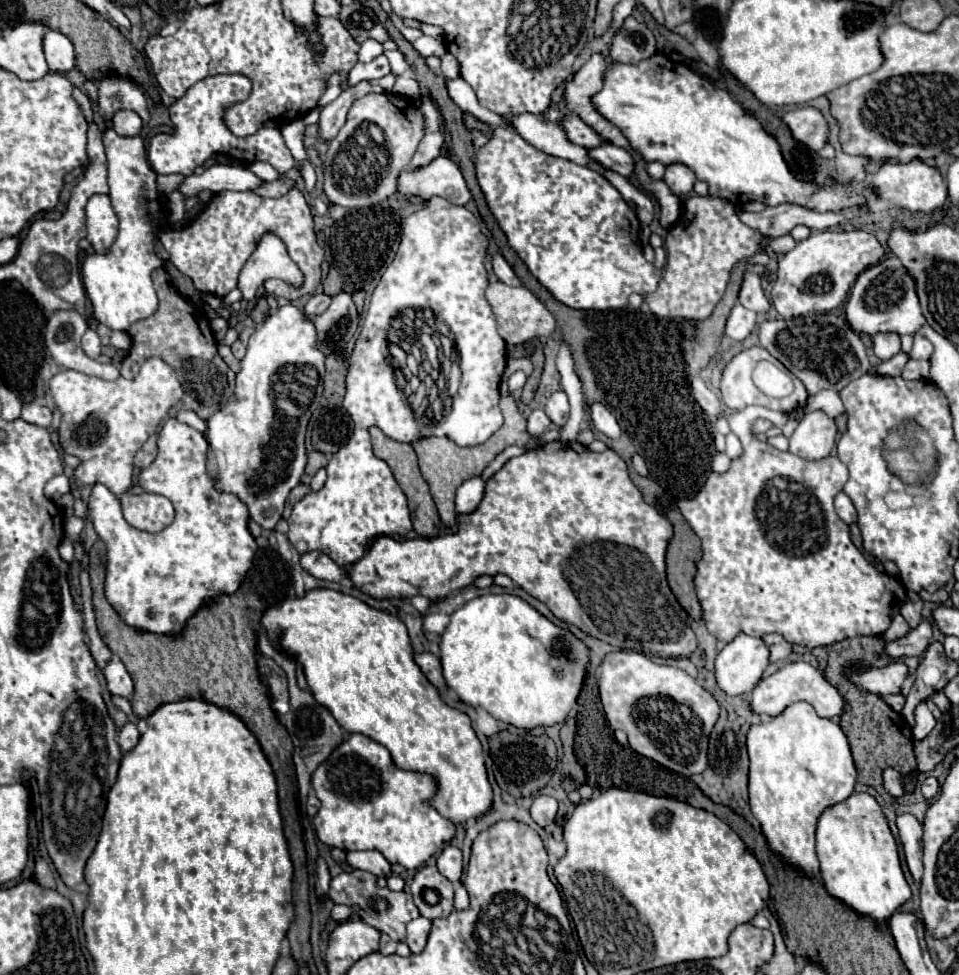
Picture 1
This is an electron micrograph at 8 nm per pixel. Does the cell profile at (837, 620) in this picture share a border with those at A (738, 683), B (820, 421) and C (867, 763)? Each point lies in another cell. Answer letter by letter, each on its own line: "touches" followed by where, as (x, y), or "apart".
A: touches (745, 634)
B: touches (806, 458)
C: touches (855, 636)

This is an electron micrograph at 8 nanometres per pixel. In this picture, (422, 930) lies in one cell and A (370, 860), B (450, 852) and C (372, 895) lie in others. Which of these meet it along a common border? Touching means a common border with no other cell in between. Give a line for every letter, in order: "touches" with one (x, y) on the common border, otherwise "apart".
A: apart
B: apart
C: touches (407, 925)

